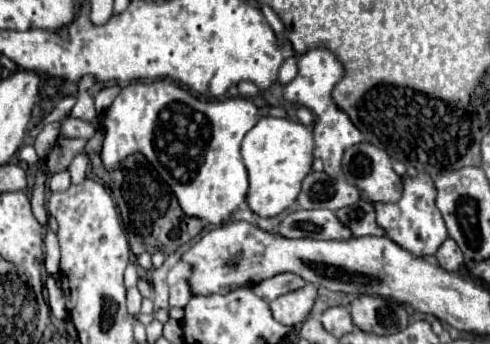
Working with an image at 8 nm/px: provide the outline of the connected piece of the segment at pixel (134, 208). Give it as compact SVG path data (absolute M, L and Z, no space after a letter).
M97 132L83 148L83 152L89 156L91 160L91 170L97 178L101 178L113 192L125 232L127 232L127 240L129 240L129 248L135 256L139 256L141 252L165 252L165 254L173 254L181 244L189 242L191 238L195 238L201 232L201 220L199 218L189 218L183 214L175 194L169 190L169 186L159 178L159 174L155 172L155 168L141 156L141 154L133 154L129 156L119 170L113 172L105 172L103 162L99 158L99 150L101 150L101 132Z

